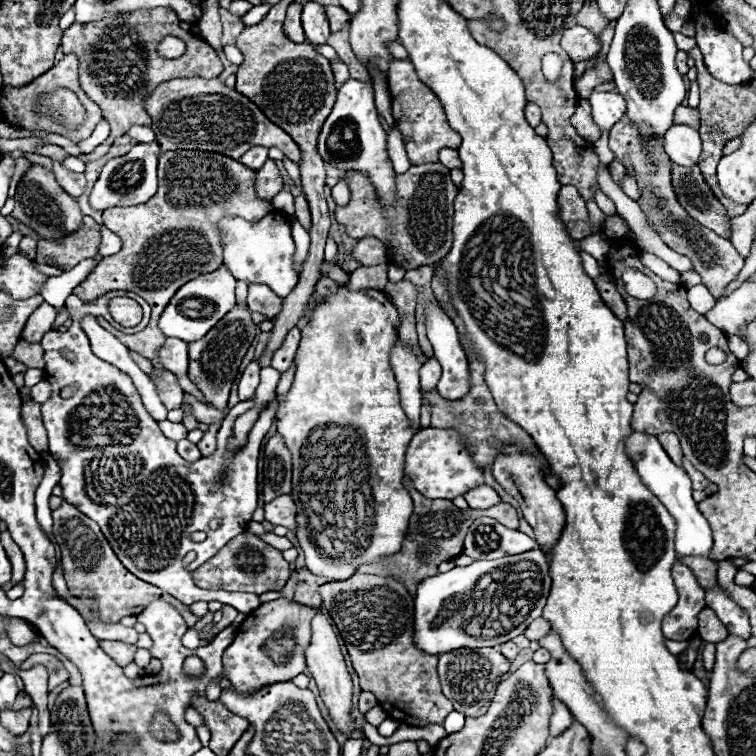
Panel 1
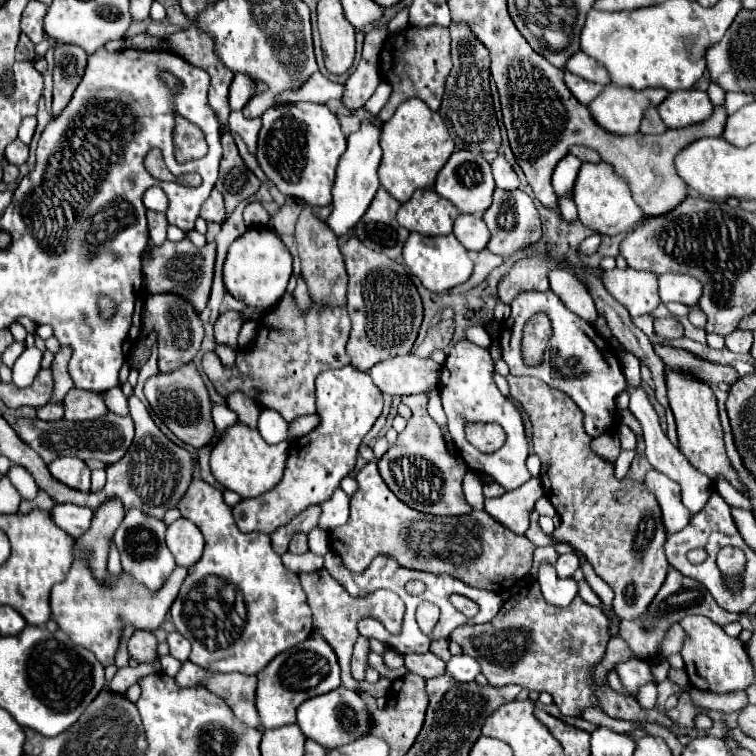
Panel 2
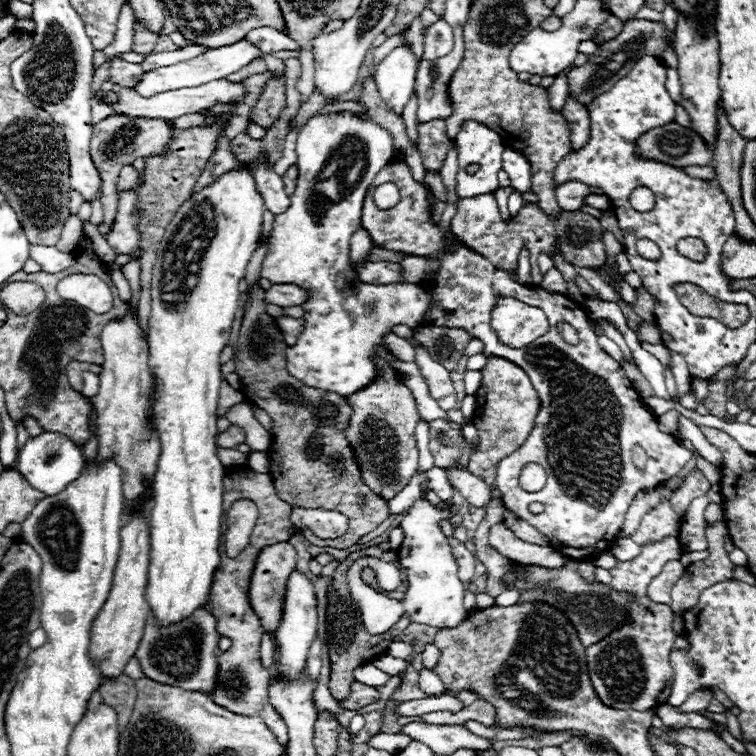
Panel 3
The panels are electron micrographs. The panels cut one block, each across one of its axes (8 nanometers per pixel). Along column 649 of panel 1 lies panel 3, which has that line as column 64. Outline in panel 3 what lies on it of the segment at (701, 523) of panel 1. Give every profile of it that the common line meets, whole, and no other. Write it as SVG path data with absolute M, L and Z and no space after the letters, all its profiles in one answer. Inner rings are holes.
M42 432L36 438L28 438L26 444L18 450L18 472L46 496L54 496L62 492L72 480L80 476L84 458L82 450L64 434L58 432Z

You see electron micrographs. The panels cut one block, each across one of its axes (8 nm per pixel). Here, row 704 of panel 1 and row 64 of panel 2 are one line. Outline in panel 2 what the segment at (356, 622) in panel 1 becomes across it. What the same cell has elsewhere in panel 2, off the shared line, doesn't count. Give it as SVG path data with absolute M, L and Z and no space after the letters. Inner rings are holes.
M408 26L404 32L390 36L380 52L380 70L382 70L382 78L386 78L392 84L392 96L390 96L388 104L380 110L380 114L378 114L380 120L386 122L394 114L394 110L410 98L420 98L432 110L438 110L440 100L442 100L440 92L444 92L446 78L452 70L448 28Z

